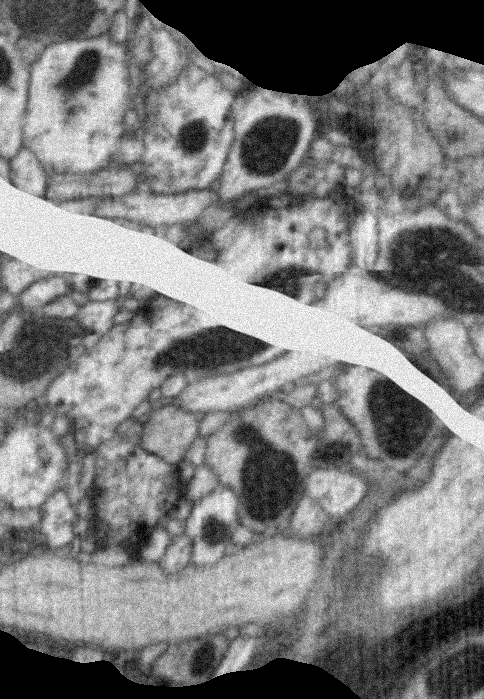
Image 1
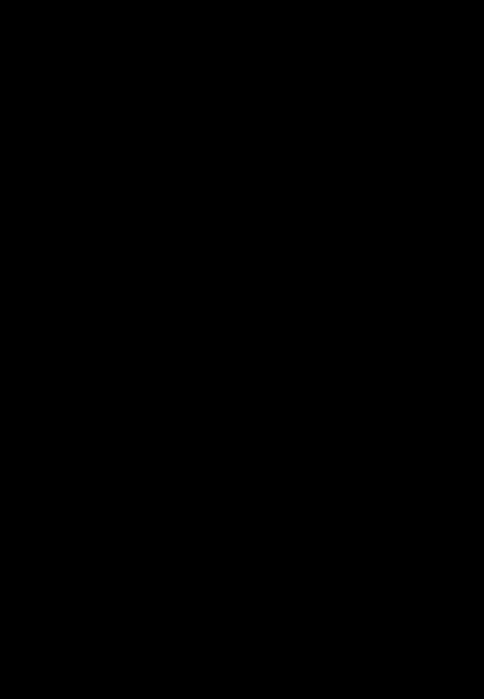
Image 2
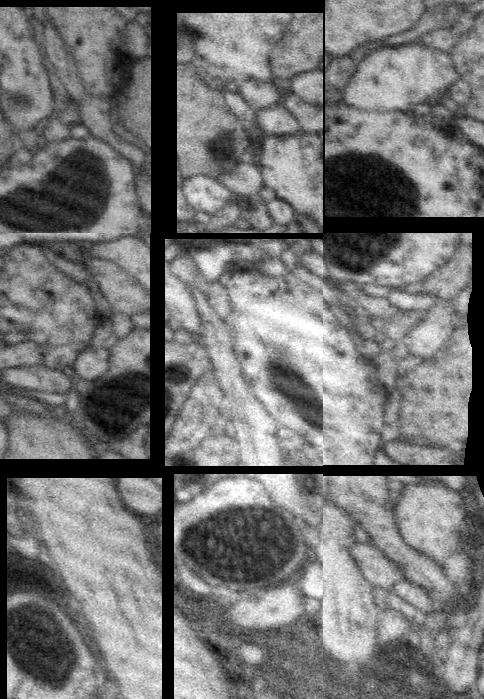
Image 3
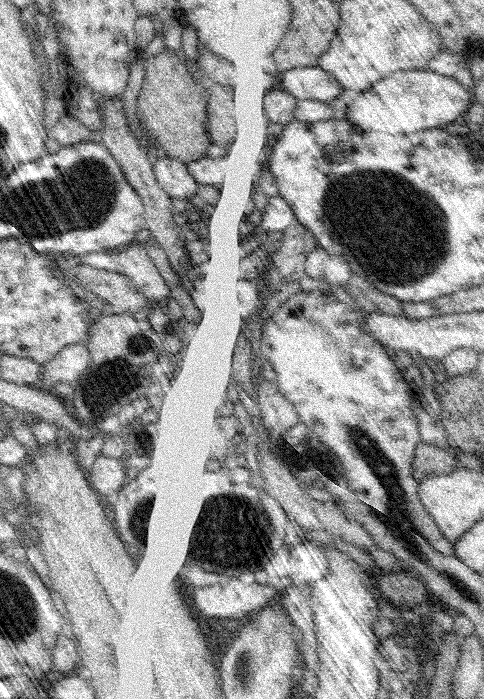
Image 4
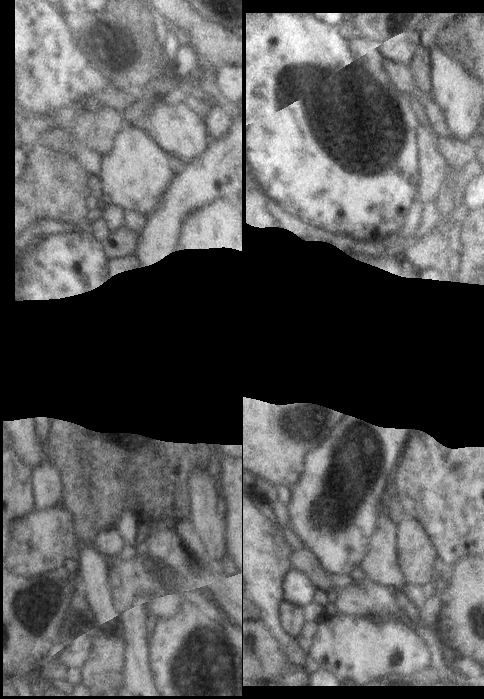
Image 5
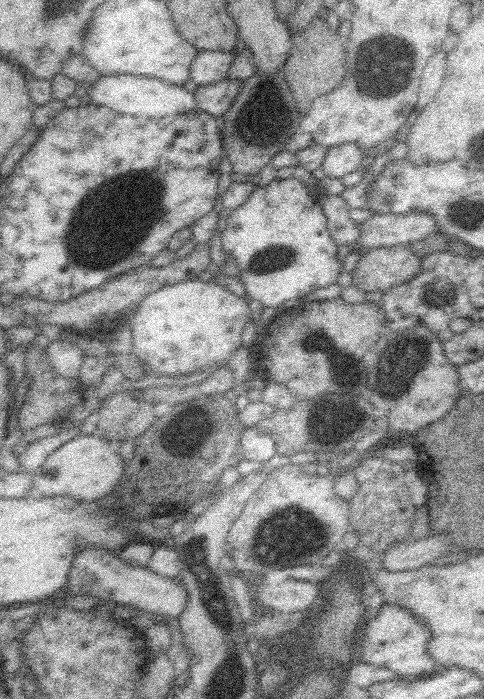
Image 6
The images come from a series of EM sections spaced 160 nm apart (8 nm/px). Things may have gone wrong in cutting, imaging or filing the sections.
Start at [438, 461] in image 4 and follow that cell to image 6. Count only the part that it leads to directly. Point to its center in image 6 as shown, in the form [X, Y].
[122, 419]

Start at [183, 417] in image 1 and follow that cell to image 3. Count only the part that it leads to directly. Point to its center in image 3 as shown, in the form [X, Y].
[125, 295]

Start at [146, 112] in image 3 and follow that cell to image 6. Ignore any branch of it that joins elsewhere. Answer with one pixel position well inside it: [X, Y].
[316, 65]

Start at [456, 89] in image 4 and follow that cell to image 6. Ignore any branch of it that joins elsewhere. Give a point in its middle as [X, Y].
[132, 95]

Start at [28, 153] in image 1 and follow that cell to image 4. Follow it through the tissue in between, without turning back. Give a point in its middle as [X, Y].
[313, 84]

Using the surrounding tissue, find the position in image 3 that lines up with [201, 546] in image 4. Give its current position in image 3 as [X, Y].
[207, 560]

